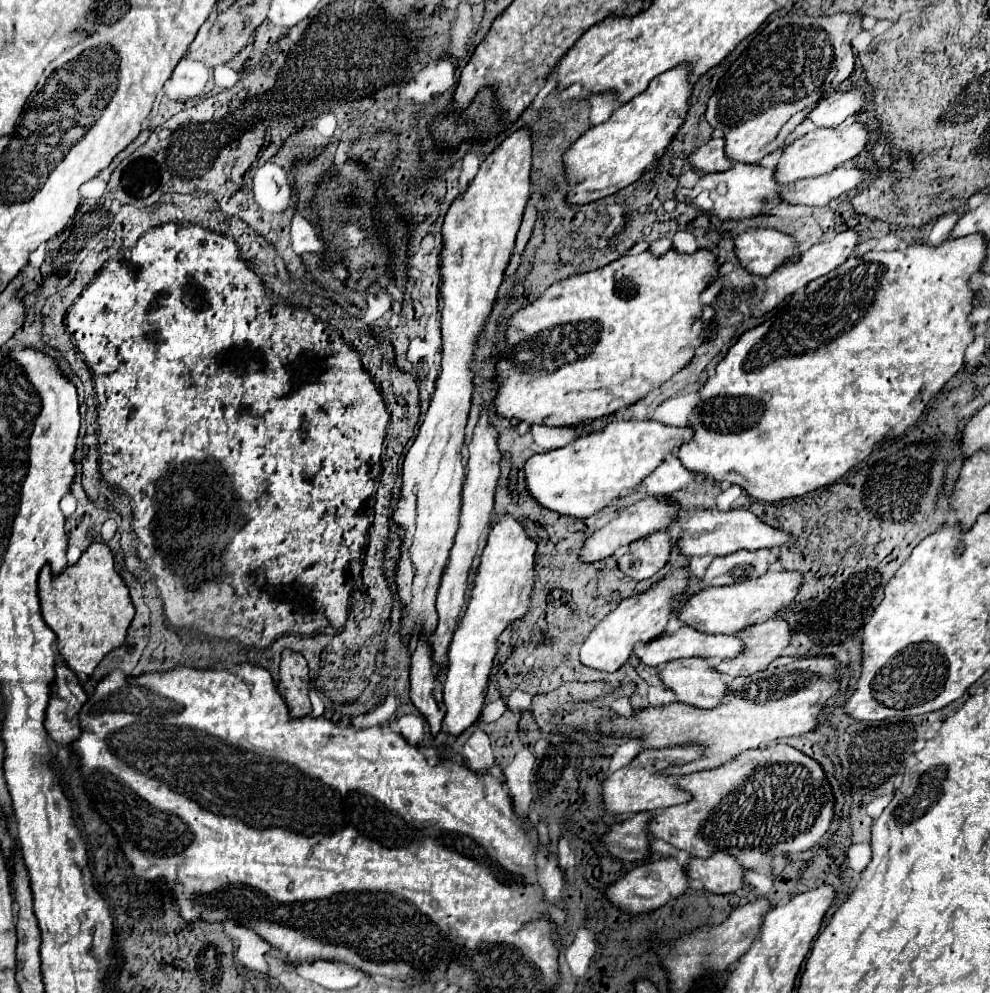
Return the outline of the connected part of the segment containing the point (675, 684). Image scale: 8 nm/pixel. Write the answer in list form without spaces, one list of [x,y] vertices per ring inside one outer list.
[[[704,657],[670,661],[660,669],[660,679],[676,693],[680,703],[694,707],[712,709],[714,705],[720,705],[720,701],[724,701],[724,693],[728,693],[724,675],[718,673]]]

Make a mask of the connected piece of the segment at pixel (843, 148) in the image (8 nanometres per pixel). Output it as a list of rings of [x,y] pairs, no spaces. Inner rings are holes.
[[[854,121],[846,127],[828,127],[828,129],[810,131],[804,137],[790,143],[788,147],[784,147],[784,153],[776,165],[776,179],[782,185],[788,185],[788,183],[794,183],[798,179],[820,177],[820,175],[832,173],[844,161],[858,157],[866,149],[870,135],[872,135],[872,131],[868,131],[868,127],[862,121]]]

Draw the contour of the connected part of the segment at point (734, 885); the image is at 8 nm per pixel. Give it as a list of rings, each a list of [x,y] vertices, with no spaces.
[[[714,853],[708,859],[692,857],[688,861],[688,875],[702,879],[704,889],[710,893],[734,893],[744,885],[746,869],[728,853]]]

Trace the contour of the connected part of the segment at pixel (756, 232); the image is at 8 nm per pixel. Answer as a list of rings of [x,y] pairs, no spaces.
[[[750,229],[736,237],[736,255],[752,275],[772,275],[774,269],[800,257],[794,237],[776,229]]]

